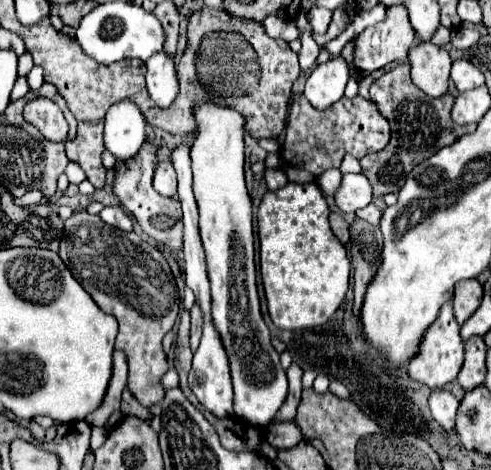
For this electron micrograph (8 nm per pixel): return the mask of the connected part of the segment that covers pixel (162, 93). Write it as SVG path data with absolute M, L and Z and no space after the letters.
M160 51L160 55L152 55L152 59L148 59L146 67L146 85L150 97L158 107L170 107L180 91L174 57L170 57L166 51Z

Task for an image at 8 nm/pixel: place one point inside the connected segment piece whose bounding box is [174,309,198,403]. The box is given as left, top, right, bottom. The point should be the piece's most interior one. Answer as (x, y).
(182, 354)

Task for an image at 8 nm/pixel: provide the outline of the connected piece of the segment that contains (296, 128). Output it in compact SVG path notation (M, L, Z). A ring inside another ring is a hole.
M304 95L292 97L292 107L288 113L288 125L286 125L286 139L282 145L282 159L298 169L310 171L316 179L332 167L340 167L342 157L351 154L357 159L380 151L390 141L390 127L388 121L376 111L376 105L370 99L364 99L360 95L348 99L342 97L332 107L324 111L316 111Z

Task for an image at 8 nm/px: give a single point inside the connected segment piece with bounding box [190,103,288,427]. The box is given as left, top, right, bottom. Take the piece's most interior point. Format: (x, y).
(260, 385)

